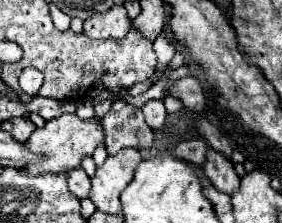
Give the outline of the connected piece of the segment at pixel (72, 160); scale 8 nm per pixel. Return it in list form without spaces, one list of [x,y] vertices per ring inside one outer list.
[[[61,115],[55,117],[51,121],[45,123],[43,129],[35,129],[31,133],[31,137],[27,139],[27,149],[31,149],[33,153],[43,153],[43,165],[27,165],[25,171],[29,173],[43,173],[43,171],[51,171],[51,173],[59,173],[59,171],[73,171],[81,167],[81,161],[89,155],[93,155],[93,151],[105,143],[105,133],[103,133],[103,125],[99,119],[79,119],[77,115]]]

